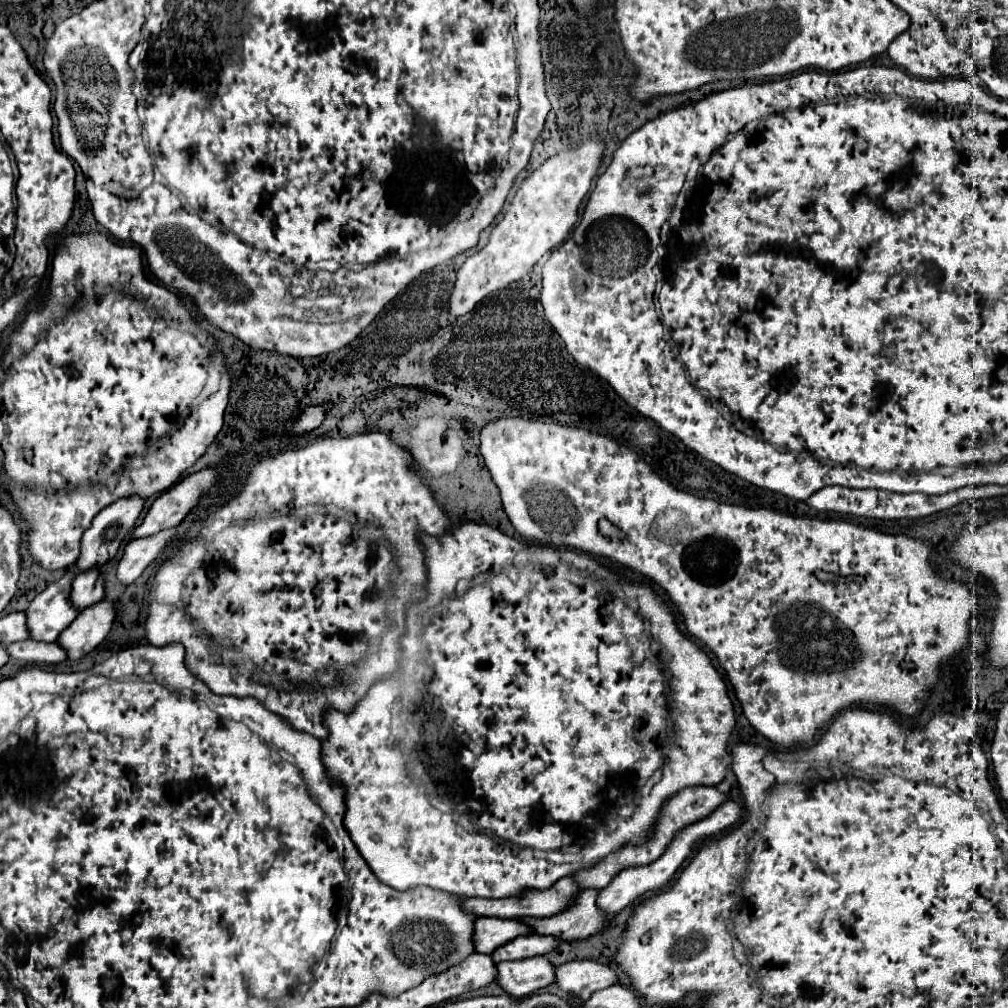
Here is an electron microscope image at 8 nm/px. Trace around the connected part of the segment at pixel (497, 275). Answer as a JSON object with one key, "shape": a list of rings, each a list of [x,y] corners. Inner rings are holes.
{"shape":[[[586,139],[580,147],[558,153],[544,161],[520,187],[510,201],[504,217],[494,225],[488,245],[460,267],[456,285],[448,299],[448,313],[462,317],[470,313],[484,297],[520,281],[540,261],[542,255],[564,243],[578,219],[578,207],[590,191],[592,177],[600,165],[604,147],[598,139]]]}

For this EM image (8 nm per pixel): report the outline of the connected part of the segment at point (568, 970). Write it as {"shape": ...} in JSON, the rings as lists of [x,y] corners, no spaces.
{"shape":[[[570,961],[556,967],[556,983],[562,991],[578,995],[580,999],[590,999],[594,991],[616,985],[618,973],[610,965],[598,961]]]}

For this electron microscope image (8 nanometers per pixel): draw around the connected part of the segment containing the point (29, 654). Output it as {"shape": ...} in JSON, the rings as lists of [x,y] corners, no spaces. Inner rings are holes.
{"shape":[[[26,639],[20,643],[8,645],[10,659],[22,665],[56,665],[66,659],[64,647],[58,641],[52,643],[38,643],[34,639]]]}

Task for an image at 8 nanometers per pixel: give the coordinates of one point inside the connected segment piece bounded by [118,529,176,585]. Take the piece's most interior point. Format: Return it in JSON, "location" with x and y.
{"location":[139,553]}

